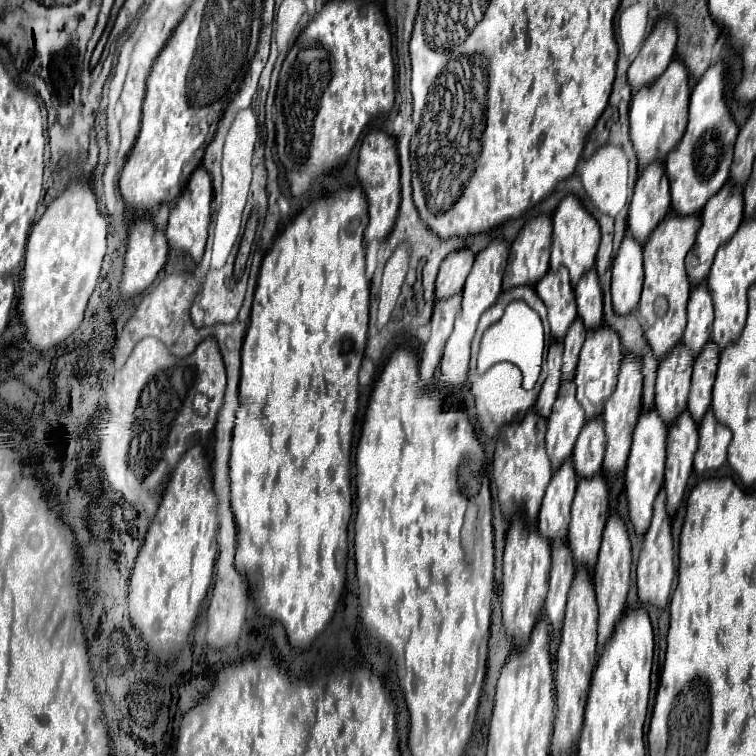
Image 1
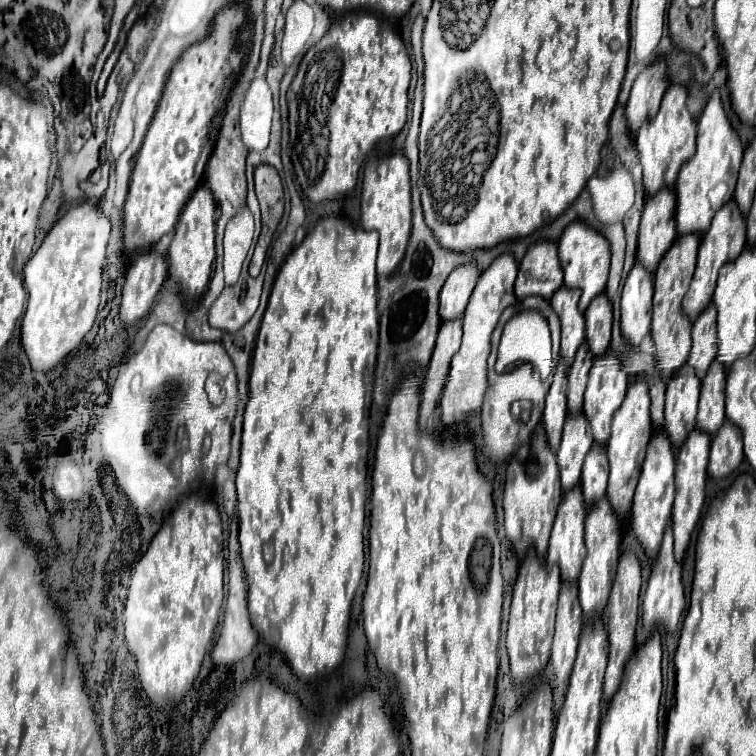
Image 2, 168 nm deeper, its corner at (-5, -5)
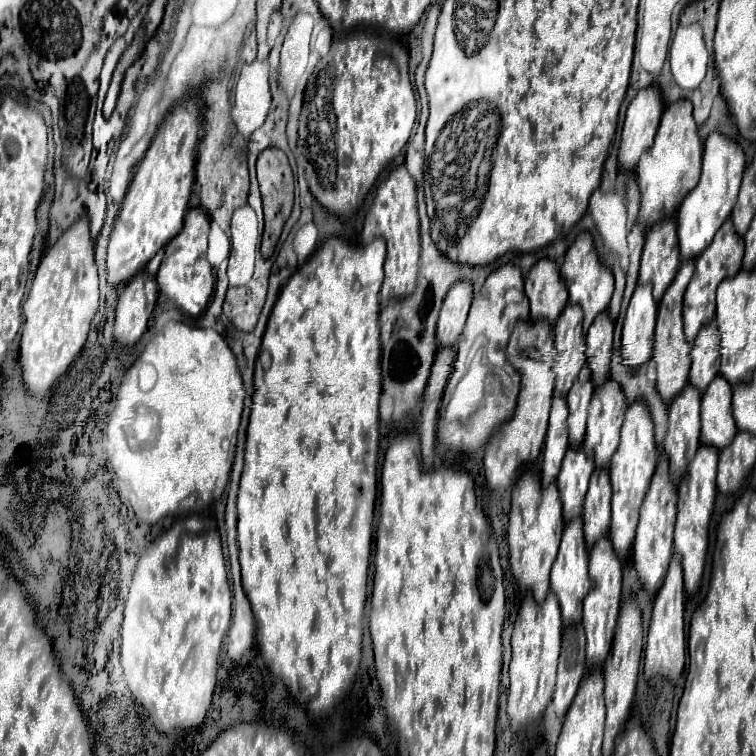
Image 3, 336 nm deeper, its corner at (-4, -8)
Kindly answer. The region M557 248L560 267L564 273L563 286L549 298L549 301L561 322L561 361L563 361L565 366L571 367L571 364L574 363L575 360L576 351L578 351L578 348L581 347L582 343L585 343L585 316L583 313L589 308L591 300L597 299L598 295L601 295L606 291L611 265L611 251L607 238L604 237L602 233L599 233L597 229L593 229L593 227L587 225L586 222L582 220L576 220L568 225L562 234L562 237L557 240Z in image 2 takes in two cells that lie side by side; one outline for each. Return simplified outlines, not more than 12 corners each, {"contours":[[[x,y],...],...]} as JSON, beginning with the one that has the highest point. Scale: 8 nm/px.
{"contours":[[[576,220],[557,240],[563,286],[582,313],[605,293],[607,238]],[[561,286],[549,298],[561,322],[561,361],[585,343],[580,291]]]}

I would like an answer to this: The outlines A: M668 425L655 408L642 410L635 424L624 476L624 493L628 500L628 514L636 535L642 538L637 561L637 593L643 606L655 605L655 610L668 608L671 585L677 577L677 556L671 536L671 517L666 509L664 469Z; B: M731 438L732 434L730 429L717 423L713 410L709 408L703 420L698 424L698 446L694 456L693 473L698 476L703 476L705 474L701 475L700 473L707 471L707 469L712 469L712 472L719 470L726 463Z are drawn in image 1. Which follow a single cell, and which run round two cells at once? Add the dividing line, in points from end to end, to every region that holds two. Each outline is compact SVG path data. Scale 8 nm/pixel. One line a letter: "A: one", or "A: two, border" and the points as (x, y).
A: two, border (662, 488), (656, 493), (650, 522), (641, 537)
B: one

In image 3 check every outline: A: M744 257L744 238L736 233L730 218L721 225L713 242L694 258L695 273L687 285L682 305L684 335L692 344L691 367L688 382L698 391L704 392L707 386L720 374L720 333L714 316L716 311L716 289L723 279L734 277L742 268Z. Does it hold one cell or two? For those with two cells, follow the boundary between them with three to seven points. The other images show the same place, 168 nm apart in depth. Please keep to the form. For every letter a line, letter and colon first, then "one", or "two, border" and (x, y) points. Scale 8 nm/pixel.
A: two, border (713, 319), (698, 330), (693, 344)

